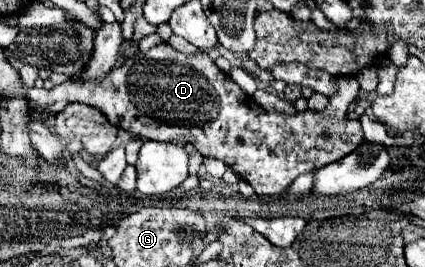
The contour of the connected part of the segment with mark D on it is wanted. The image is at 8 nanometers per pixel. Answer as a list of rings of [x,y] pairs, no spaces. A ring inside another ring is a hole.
[[[161,43],[147,53],[137,53],[135,57],[123,61],[117,69],[111,69],[103,81],[65,81],[63,85],[57,85],[53,89],[23,89],[23,97],[27,99],[27,105],[31,105],[31,117],[33,119],[45,119],[45,115],[57,115],[63,111],[69,103],[87,103],[91,107],[101,109],[107,119],[117,125],[119,129],[125,129],[133,137],[139,139],[153,139],[153,141],[169,141],[177,145],[191,143],[203,157],[213,157],[225,161],[241,179],[245,179],[257,195],[277,195],[283,193],[295,177],[301,173],[309,173],[313,169],[319,169],[321,165],[329,165],[333,161],[339,161],[347,153],[353,153],[363,141],[363,129],[361,123],[345,119],[347,105],[355,101],[359,91],[359,83],[355,77],[339,77],[339,91],[329,97],[329,107],[325,111],[301,111],[295,115],[283,115],[283,113],[269,113],[261,109],[253,97],[243,93],[231,77],[227,77],[207,53],[197,55],[183,55],[175,51],[169,43]]]

